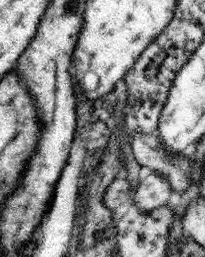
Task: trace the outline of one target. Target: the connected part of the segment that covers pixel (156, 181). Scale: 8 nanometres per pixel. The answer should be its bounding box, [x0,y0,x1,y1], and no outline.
[134,172,172,212]

